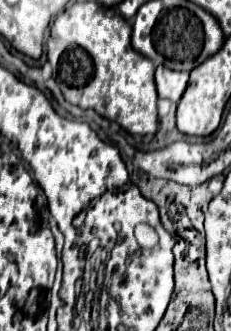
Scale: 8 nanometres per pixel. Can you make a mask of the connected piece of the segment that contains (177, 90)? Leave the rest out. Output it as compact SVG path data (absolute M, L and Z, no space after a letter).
M166 67L156 69L156 87L158 87L158 97L170 99L178 103L186 91L188 85L188 73L186 71L170 71Z

